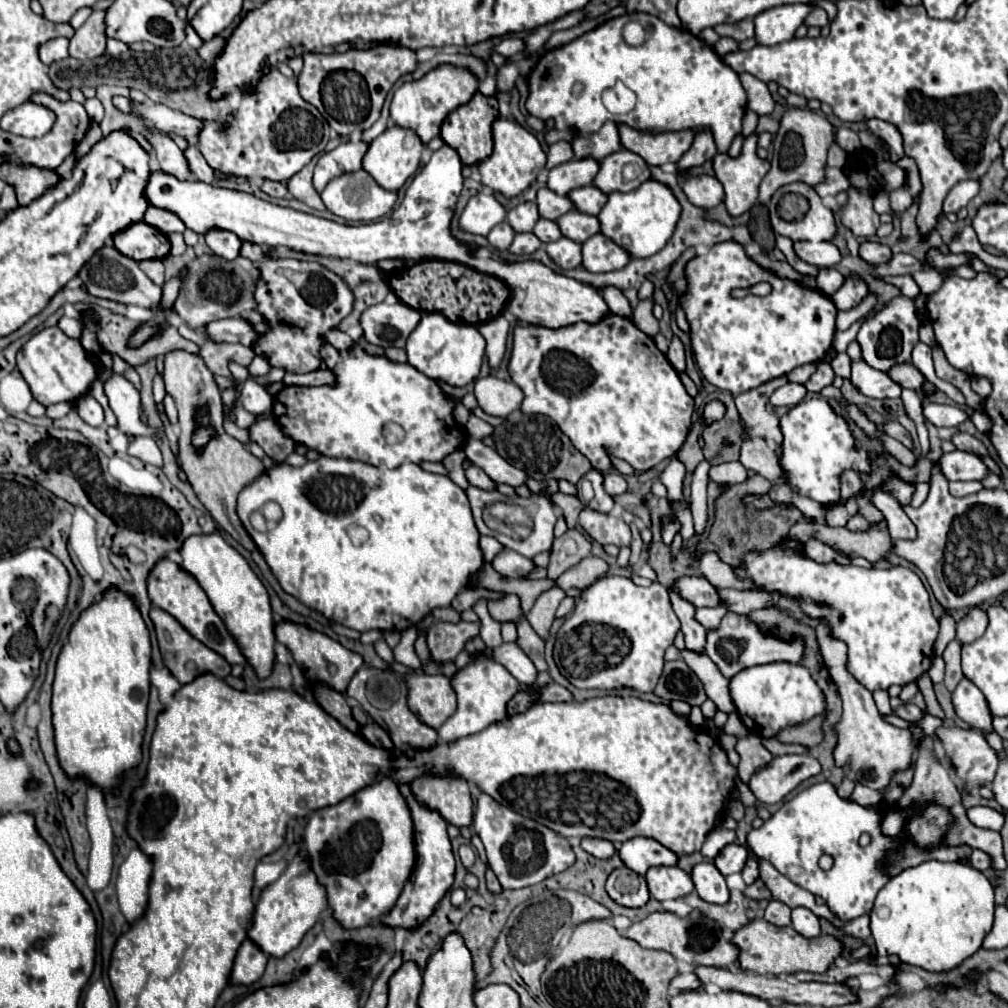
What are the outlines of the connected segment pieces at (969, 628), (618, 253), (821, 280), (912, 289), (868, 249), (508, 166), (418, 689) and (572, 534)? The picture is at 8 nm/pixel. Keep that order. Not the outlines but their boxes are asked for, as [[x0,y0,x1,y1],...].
[[957,607,987,645],[583,233,631,273],[817,269,843,295],[885,275,919,297],[859,241,891,265],[477,117,545,197],[409,675,457,727],[547,529,591,579]]

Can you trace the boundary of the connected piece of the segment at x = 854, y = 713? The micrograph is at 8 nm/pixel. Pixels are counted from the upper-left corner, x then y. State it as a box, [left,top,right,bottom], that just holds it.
[815,623,915,789]

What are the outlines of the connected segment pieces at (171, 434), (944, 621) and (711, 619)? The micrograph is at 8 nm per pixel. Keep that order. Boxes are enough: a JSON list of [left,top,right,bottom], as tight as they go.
[[159,413,180,457],[933,615,955,657],[697,607,727,629]]

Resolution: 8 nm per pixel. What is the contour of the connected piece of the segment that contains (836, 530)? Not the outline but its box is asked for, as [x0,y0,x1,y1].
[787,521,891,563]

